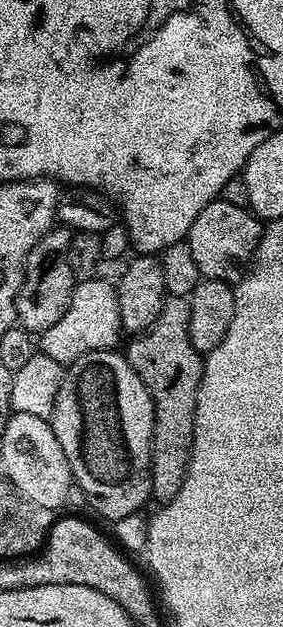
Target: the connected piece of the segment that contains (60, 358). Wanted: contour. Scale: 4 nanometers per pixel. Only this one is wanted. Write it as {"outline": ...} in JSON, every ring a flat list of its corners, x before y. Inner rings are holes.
{"outline":[[101,278,80,280,75,283,60,322,56,322,56,326,48,326,48,330,40,334,40,352,63,366,69,366,85,352,117,349,118,335,123,335,123,332,115,285]]}

